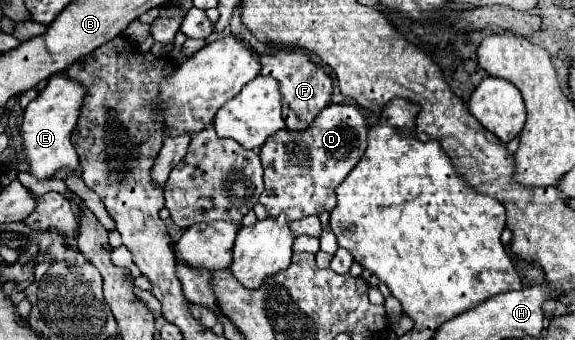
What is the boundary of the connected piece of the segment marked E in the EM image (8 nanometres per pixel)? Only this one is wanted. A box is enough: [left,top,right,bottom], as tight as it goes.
[21,74,85,180]

